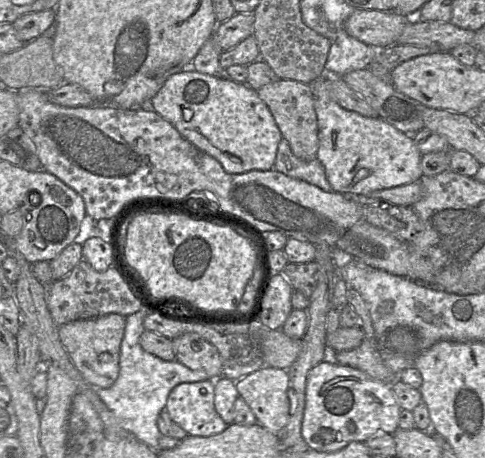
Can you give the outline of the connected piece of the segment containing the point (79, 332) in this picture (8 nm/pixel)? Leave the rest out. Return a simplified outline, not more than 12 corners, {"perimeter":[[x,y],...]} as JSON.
{"perimeter":[[126,316],[58,328],[87,385],[117,380]]}

